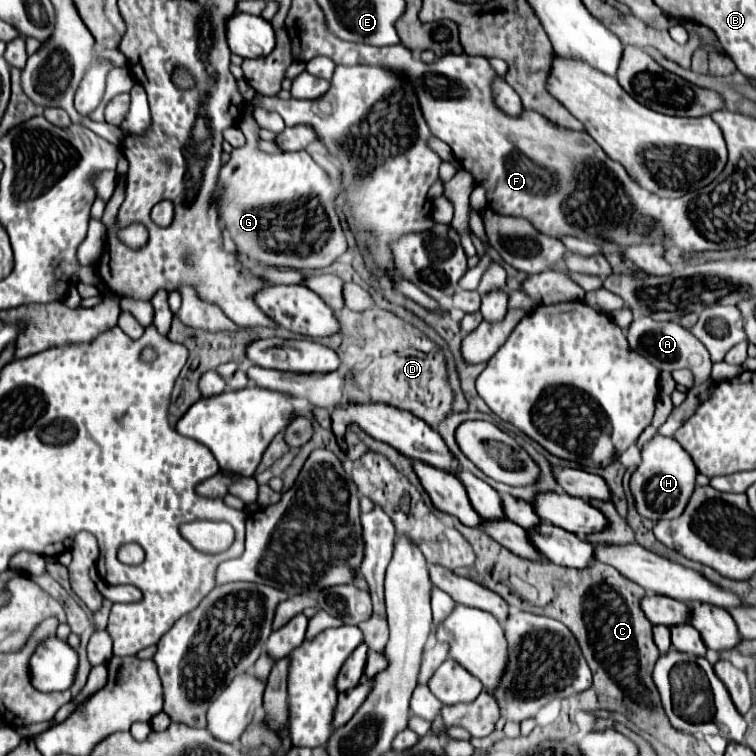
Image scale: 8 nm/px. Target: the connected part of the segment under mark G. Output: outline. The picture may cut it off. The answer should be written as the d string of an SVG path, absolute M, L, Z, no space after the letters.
M251 113L241 119L239 127L247 137L247 145L233 149L231 159L223 165L223 195L215 197L219 219L231 235L237 255L247 255L249 259L275 267L329 267L347 251L345 233L333 207L339 191L307 151L273 155L259 151L259 125Z

